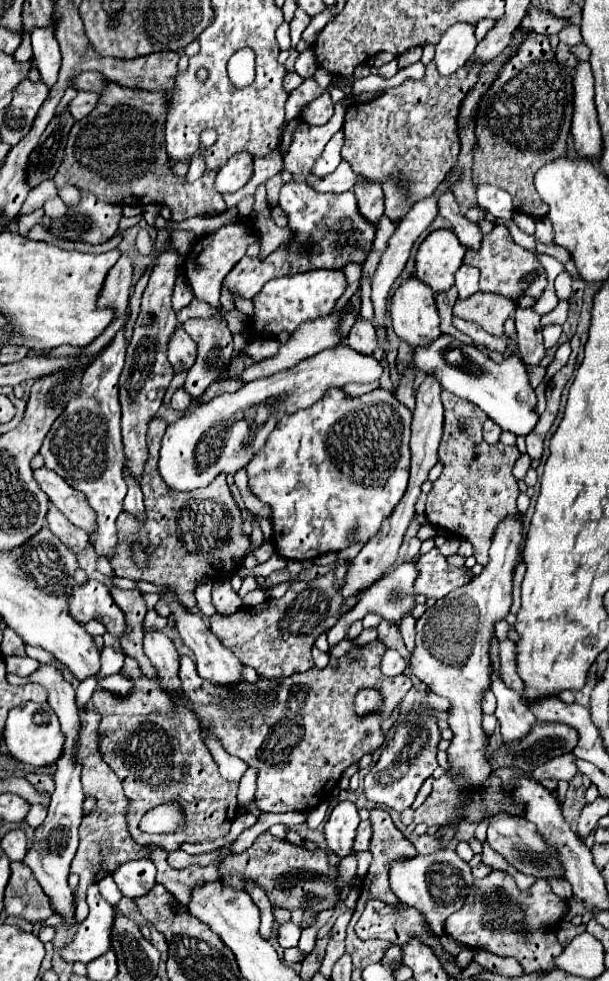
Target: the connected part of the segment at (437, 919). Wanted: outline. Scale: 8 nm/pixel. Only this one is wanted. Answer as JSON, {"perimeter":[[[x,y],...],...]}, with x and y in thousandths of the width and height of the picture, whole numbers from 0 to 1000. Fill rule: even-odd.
{"perimeter":[[[721,865],[711,872],[685,872],[681,876],[642,882],[645,910],[662,923],[681,925],[698,935],[698,941],[718,955],[731,951],[734,935],[764,923],[777,900],[780,894],[773,892],[773,884],[744,865]]]}

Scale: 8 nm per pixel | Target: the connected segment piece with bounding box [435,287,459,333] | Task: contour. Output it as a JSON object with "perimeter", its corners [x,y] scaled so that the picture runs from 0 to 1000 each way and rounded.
{"perimeter":[[[741,293],[737,297],[721,299],[721,301],[714,303],[721,321],[724,321],[724,333],[727,333],[731,339],[747,339],[747,337],[750,337],[750,335],[744,333],[744,329],[741,329],[741,325],[744,325],[744,319],[741,319],[741,317],[744,317],[744,311],[747,311],[750,305],[754,305],[754,301],[750,301],[750,295],[747,295],[747,293]]]}

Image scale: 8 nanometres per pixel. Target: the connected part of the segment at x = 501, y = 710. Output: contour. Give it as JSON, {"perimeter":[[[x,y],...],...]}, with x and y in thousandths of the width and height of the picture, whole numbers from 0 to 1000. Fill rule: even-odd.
{"perimeter":[[[813,682],[806,684],[806,704],[816,710],[816,723],[810,729],[823,739],[826,755],[839,757],[862,751],[882,733],[872,725],[856,725],[856,710],[823,694]]]}

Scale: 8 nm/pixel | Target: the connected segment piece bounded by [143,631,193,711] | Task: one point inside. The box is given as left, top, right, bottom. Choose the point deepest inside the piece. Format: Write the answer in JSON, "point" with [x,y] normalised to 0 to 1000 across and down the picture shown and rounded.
{"point":[259,660]}

